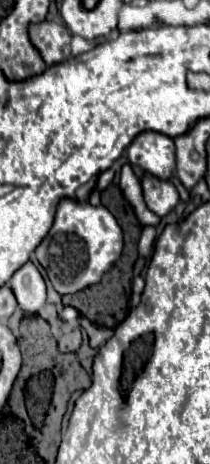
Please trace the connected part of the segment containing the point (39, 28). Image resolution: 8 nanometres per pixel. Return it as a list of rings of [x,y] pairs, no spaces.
[[[42,21],[42,23],[32,23],[28,27],[28,33],[32,41],[38,41],[36,49],[46,65],[54,65],[70,57],[70,31],[66,27],[54,21]]]

